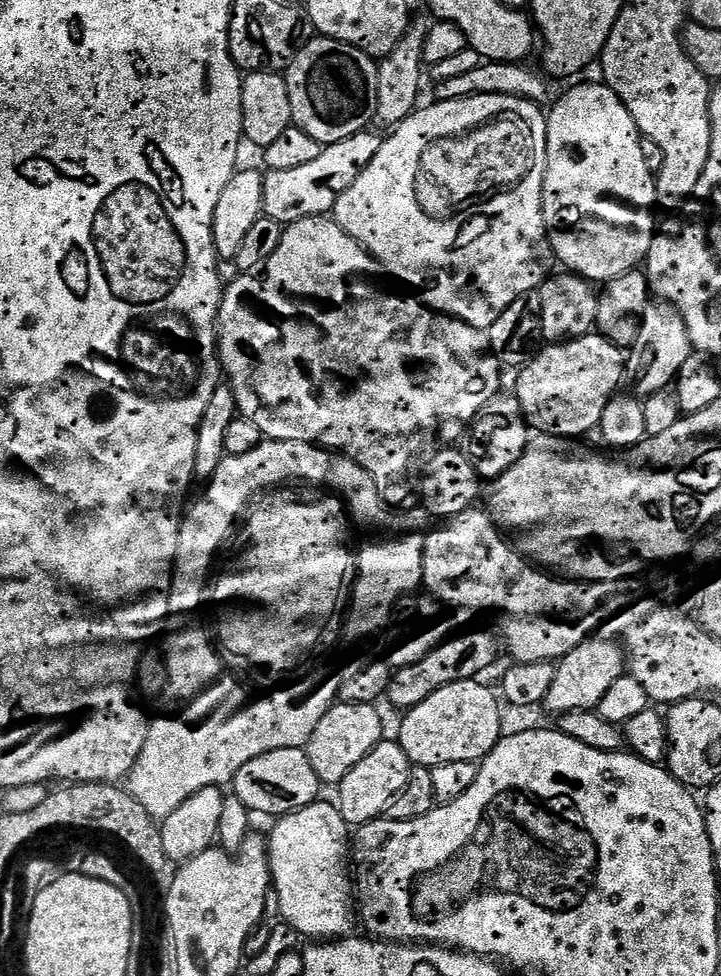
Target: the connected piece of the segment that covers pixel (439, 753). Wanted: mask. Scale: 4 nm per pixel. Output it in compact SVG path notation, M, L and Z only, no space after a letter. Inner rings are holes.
M479 679L459 680L450 686L442 686L442 690L434 690L426 702L418 702L418 706L403 713L398 743L402 750L406 750L406 758L413 766L431 770L446 762L479 762L494 750L502 735L501 701L495 691L492 693L480 683L484 682Z

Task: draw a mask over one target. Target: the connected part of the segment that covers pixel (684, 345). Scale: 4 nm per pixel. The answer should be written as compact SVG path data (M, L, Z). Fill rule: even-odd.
M649 301L642 330L638 330L638 338L626 356L626 380L632 383L631 391L643 398L669 389L677 374L689 363L692 353L689 332L677 308L664 301Z

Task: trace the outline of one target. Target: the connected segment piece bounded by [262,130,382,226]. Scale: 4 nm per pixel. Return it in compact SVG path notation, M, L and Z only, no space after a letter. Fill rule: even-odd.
M365 130L346 138L337 144L321 147L318 158L307 166L295 170L278 170L264 176L264 215L285 226L302 218L328 216L338 198L358 182L358 174L370 166L370 162L380 149L381 137L372 130ZM373 132L373 133L372 133Z

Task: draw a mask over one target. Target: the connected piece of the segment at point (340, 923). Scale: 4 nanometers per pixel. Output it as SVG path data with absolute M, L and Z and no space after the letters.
M317 802L306 806L302 810L290 813L289 816L279 817L272 828L272 833L267 833L268 842L268 866L272 870L272 888L274 889L274 904L280 907L283 923L289 924L293 932L301 937L313 936L311 939L316 942L331 942L337 938L347 938L353 935L352 920L354 924L354 880L350 875L350 825L342 818L339 808L335 803Z

